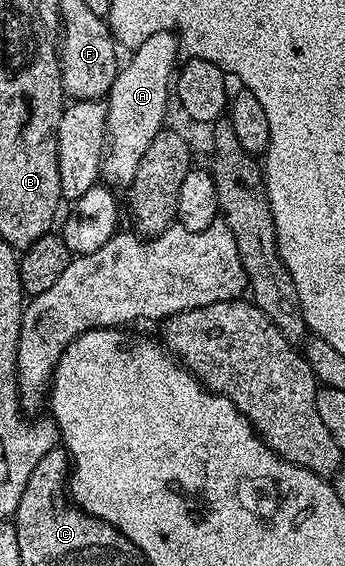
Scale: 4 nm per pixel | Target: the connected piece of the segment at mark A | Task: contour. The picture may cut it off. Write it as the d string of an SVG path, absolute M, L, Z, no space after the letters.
M158 32L149 38L145 38L145 42L141 42L141 46L134 49L130 56L131 61L128 64L124 63L115 73L113 86L107 91L105 97L107 137L101 165L101 176L111 186L116 186L115 184L126 185L131 181L133 174L137 172L137 165L141 162L145 150L149 150L149 142L153 142L153 138L157 138L157 134L164 131L163 119L167 116L167 96L169 100L169 93L173 88L173 73L177 68L175 59L181 56L181 49L175 32Z

